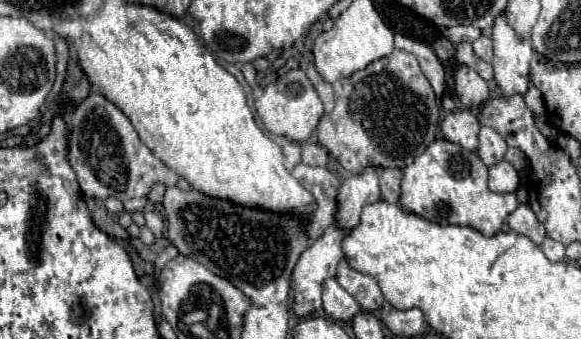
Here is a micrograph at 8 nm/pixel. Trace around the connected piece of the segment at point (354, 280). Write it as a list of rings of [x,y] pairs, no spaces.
[[[342,259],[338,263],[336,281],[360,303],[360,307],[364,311],[376,311],[382,307],[384,297],[382,297],[382,291],[378,287],[376,279],[372,275],[364,275],[364,273],[352,269],[346,259]]]

